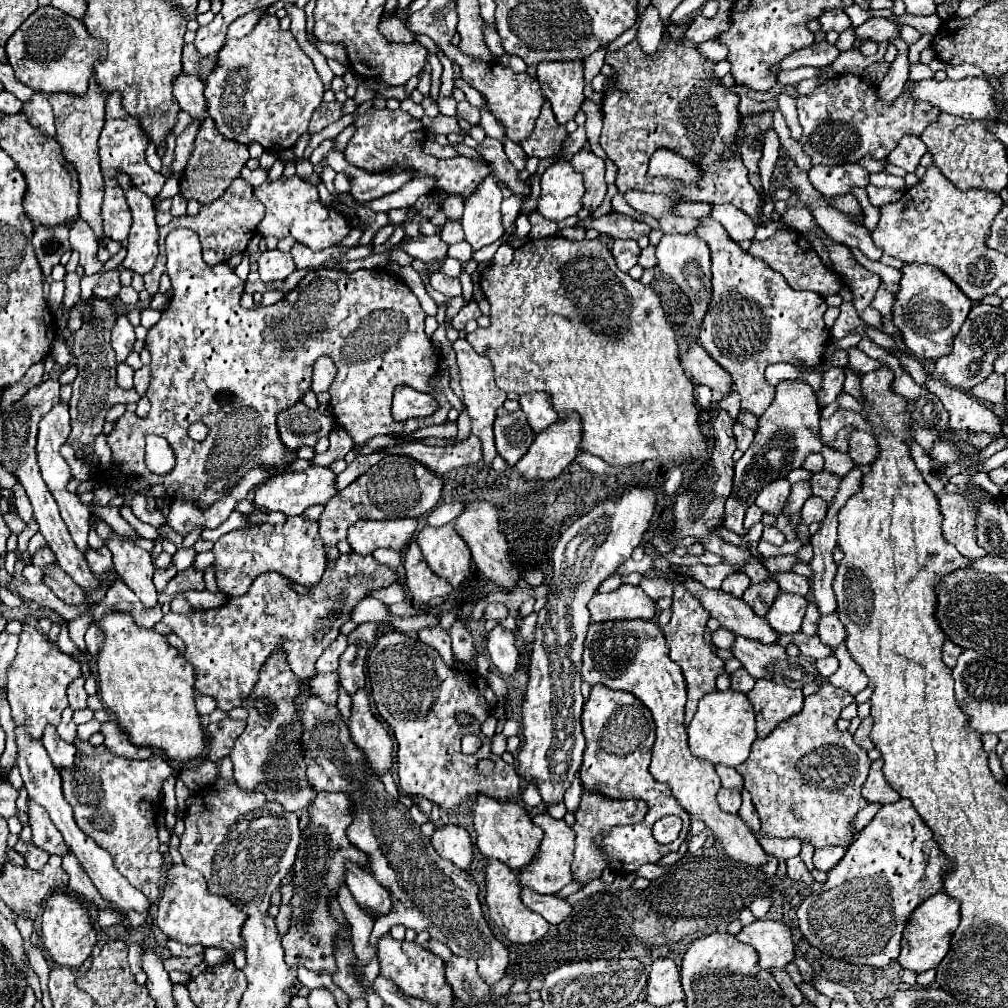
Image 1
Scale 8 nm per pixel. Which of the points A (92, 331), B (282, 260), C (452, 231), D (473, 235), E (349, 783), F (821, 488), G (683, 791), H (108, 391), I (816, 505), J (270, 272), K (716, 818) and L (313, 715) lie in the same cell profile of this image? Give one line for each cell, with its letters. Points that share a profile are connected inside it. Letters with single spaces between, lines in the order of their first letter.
A H
B J
C
D
E L
F
G K
I

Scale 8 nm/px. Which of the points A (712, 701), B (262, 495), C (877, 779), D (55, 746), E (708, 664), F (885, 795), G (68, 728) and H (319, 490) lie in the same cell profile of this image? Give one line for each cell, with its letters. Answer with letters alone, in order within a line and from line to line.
A
B H
C F
D
E
G

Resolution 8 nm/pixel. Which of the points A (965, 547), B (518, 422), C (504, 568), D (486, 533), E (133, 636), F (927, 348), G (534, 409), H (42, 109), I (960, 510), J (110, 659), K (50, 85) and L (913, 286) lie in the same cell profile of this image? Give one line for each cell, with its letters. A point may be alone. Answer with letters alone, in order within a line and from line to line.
A I
B
C D
E J
F L
G
H
K

